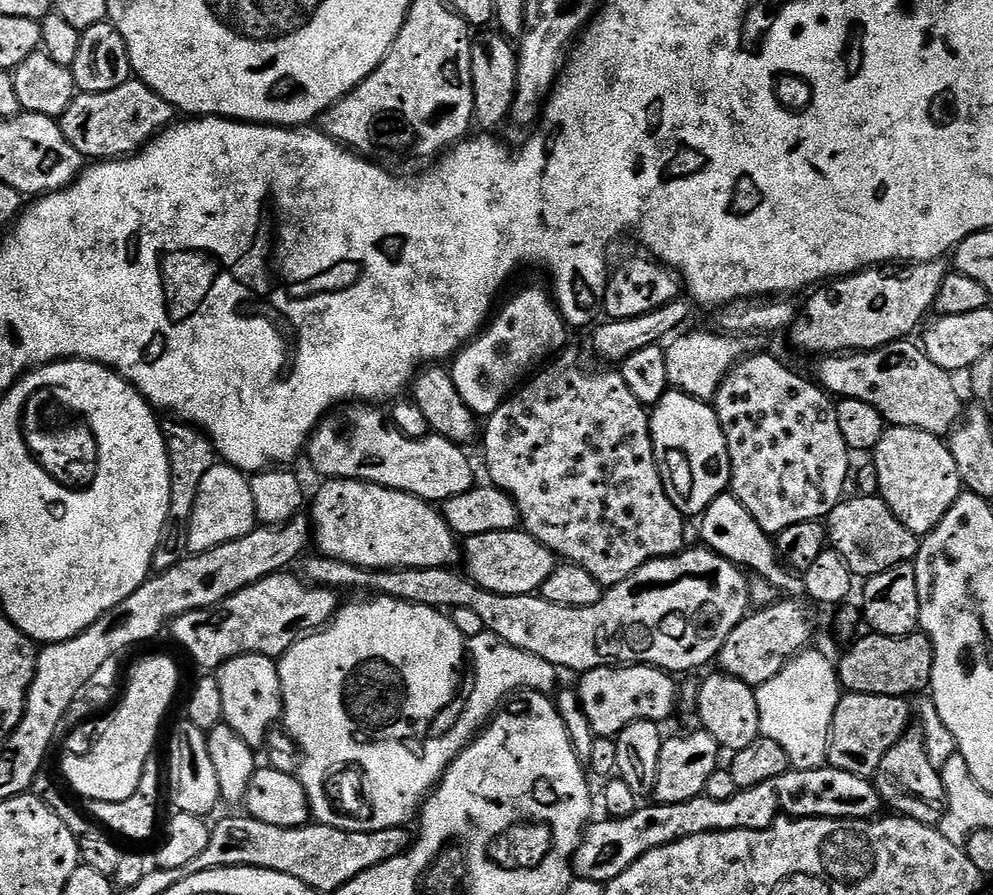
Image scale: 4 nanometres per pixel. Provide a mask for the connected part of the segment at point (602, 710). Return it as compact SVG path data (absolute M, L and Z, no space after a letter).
M626 664L595 668L579 677L578 693L582 710L589 719L596 738L615 738L630 722L654 720L664 722L678 704L678 684L669 673L649 664Z

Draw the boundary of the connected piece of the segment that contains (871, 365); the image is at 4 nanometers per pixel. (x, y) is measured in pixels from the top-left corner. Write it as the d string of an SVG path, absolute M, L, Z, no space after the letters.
M911 339L895 340L881 348L875 348L869 352L853 350L847 354L828 354L819 361L816 368L815 379L825 392L836 398L849 400L858 398L874 406L878 414L882 414L885 425L893 428L913 428L914 430L926 430L926 434L944 438L956 427L962 416L960 408L960 392L956 389L953 373L942 370L942 366L934 366L930 358L924 353L919 343L911 344Z

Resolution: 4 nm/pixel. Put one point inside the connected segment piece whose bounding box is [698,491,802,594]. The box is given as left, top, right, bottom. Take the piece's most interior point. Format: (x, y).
(727, 528)

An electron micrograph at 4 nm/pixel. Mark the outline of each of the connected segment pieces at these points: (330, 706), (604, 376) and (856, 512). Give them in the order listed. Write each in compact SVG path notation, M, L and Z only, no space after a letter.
M389 596L368 599L372 600L366 601L365 604L345 603L327 628L321 628L318 632L304 636L294 646L290 646L290 650L286 650L283 656L279 657L278 667L284 695L282 724L294 738L303 757L298 767L300 785L304 789L311 789L323 776L324 765L337 763L340 760L346 760L349 763L358 762L363 768L368 768L368 781L372 787L371 795L375 803L373 825L369 831L377 832L407 825L409 823L407 820L417 815L420 805L424 803L428 793L440 783L444 771L451 766L457 754L476 739L481 729L491 721L497 709L509 697L521 690L551 693L551 688L556 684L558 669L550 662L546 662L546 658L538 658L526 650L518 650L502 642L502 638L491 635L487 631L477 636L464 636L462 630L454 627L451 619L443 611L427 608L421 604L408 604L404 600L392 600Z
M561 351L558 358L553 359L547 366L541 367L527 382L521 383L512 395L502 402L502 406L498 406L498 410L494 410L494 414L487 417L485 424L488 425L485 428L483 425L482 428L484 464L488 467L489 478L492 479L489 480L491 487L500 488L507 496L514 498L520 511L520 524L523 531L538 538L538 542L542 542L557 557L563 558L569 564L582 566L586 574L594 574L599 584L611 586L630 578L630 574L634 574L634 570L638 570L638 566L646 562L676 556L679 552L685 551L683 524L686 517L677 510L674 502L670 502L670 498L664 492L664 480L660 477L660 468L656 465L656 455L652 445L649 409L640 404L638 398L634 398L634 394L630 394L630 386L626 386L619 371L587 372L586 369L579 368L579 354L568 351Z
M879 495L856 496L840 501L838 507L826 517L826 540L831 551L837 552L850 566L853 577L867 578L890 570L890 566L915 561L920 552L921 537L914 535L886 506Z

